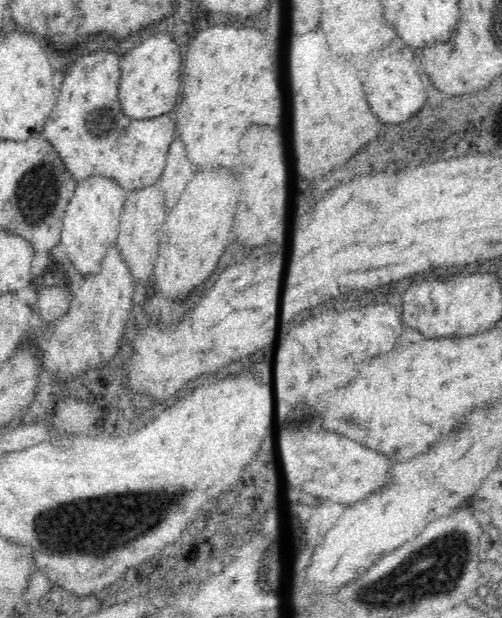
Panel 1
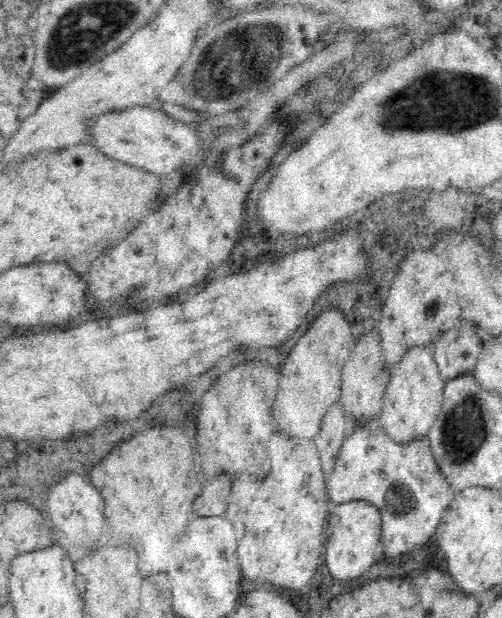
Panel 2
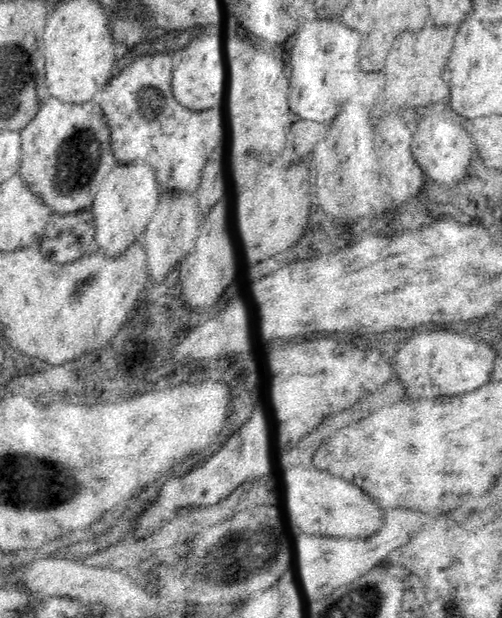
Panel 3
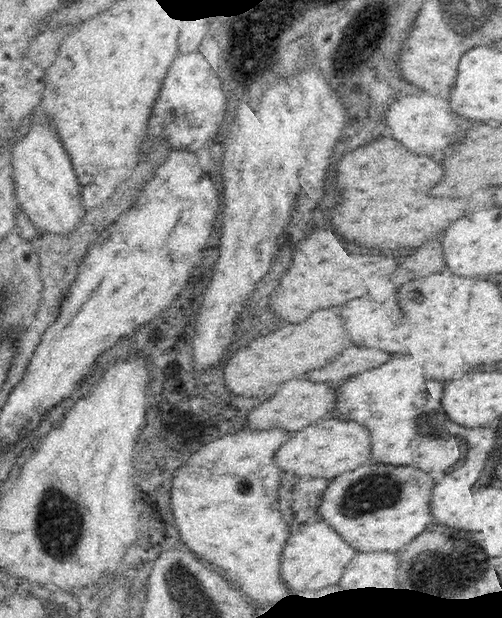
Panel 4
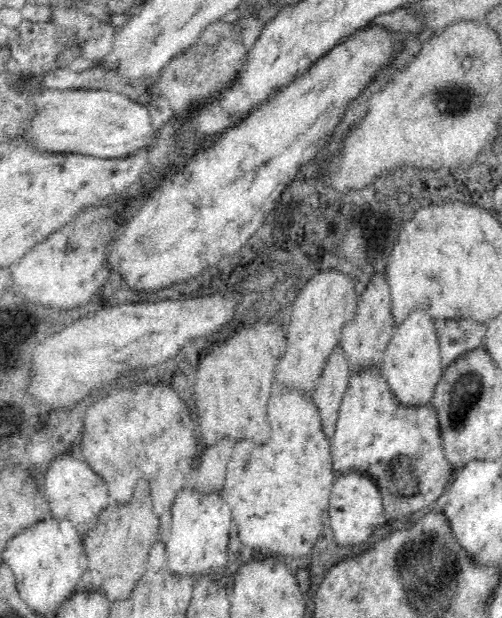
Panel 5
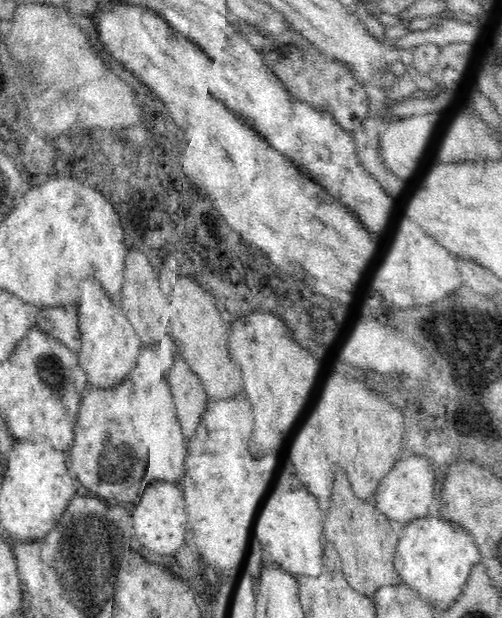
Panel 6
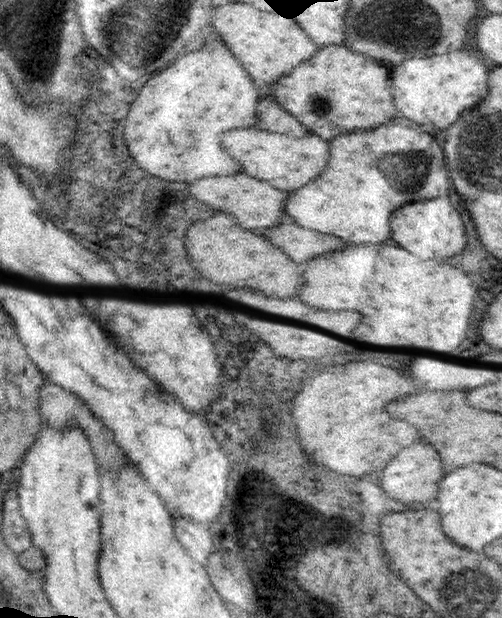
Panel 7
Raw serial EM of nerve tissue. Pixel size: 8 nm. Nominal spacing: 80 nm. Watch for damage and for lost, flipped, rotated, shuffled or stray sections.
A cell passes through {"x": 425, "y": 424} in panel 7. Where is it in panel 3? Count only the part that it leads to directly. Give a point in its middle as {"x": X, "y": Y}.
{"x": 417, "y": 58}

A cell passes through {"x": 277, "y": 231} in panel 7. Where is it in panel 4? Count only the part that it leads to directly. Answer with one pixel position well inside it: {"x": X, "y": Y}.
{"x": 354, "y": 361}

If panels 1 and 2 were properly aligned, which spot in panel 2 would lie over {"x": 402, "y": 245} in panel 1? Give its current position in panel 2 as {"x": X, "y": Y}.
{"x": 75, "y": 361}

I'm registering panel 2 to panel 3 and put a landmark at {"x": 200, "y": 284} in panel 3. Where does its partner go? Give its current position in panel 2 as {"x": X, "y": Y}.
{"x": 331, "y": 318}

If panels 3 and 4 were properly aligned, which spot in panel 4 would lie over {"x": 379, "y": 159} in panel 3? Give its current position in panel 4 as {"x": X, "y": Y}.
{"x": 415, "y": 184}

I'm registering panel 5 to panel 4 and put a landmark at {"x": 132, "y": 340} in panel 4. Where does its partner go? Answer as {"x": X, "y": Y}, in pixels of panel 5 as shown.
{"x": 281, "y": 194}

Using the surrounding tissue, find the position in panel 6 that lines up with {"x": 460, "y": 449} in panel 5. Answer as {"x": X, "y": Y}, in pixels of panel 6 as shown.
{"x": 58, "y": 440}

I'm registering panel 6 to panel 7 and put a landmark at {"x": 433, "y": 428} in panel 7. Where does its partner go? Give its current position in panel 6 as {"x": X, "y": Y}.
{"x": 359, "y": 502}

